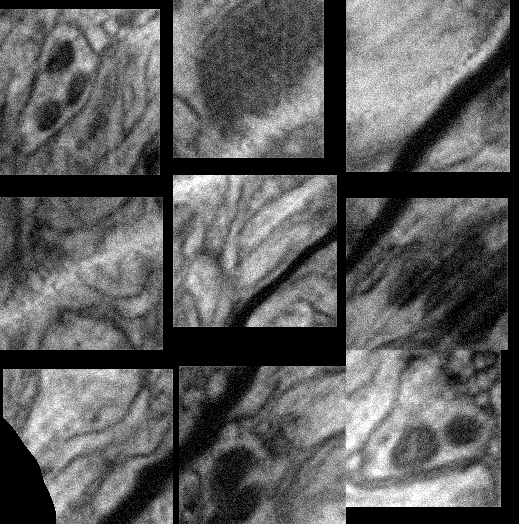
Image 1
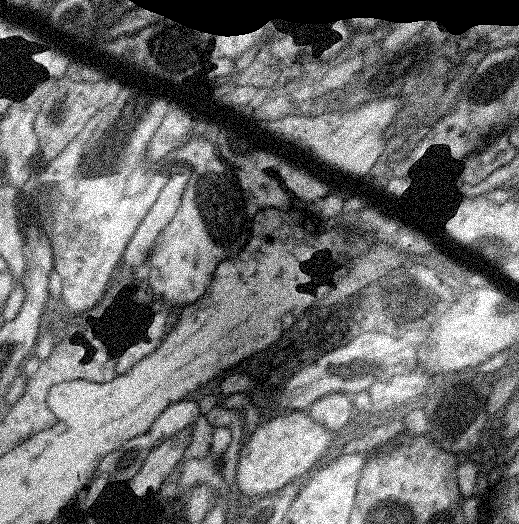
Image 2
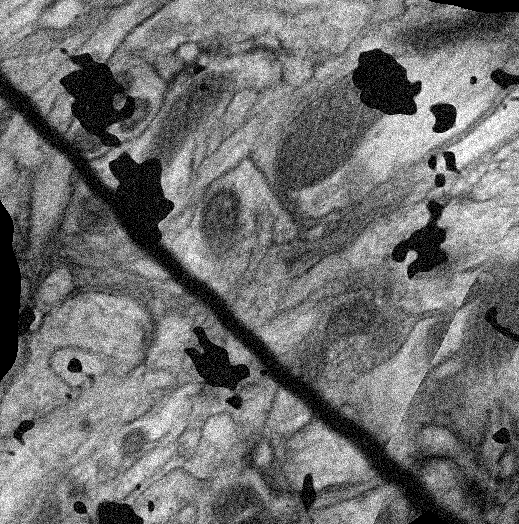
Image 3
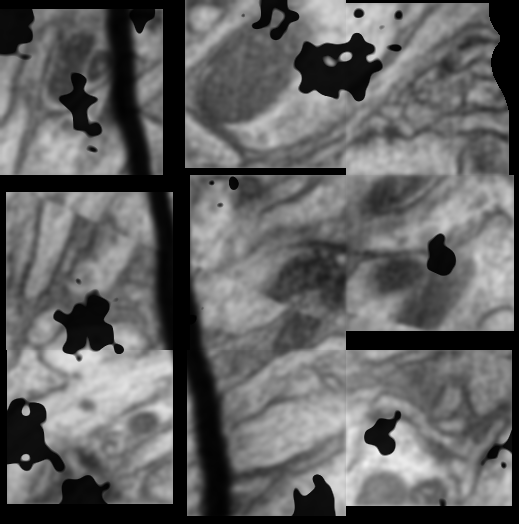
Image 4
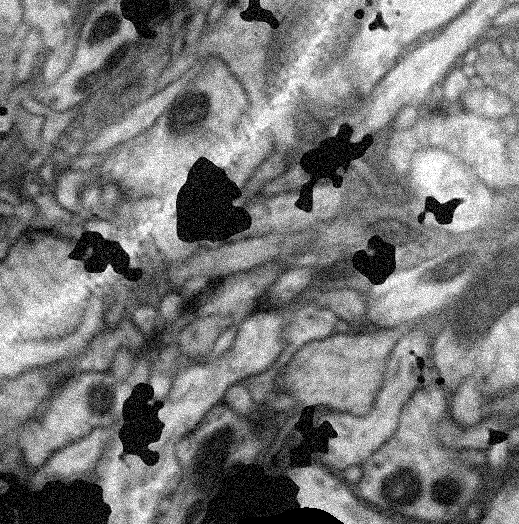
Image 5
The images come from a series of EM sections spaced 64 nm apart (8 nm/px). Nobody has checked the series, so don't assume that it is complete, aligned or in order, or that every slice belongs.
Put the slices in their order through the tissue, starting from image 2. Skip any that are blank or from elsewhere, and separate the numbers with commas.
2, 4, 3, 1, 5

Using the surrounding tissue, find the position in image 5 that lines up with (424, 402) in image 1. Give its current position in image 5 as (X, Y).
(422, 444)

